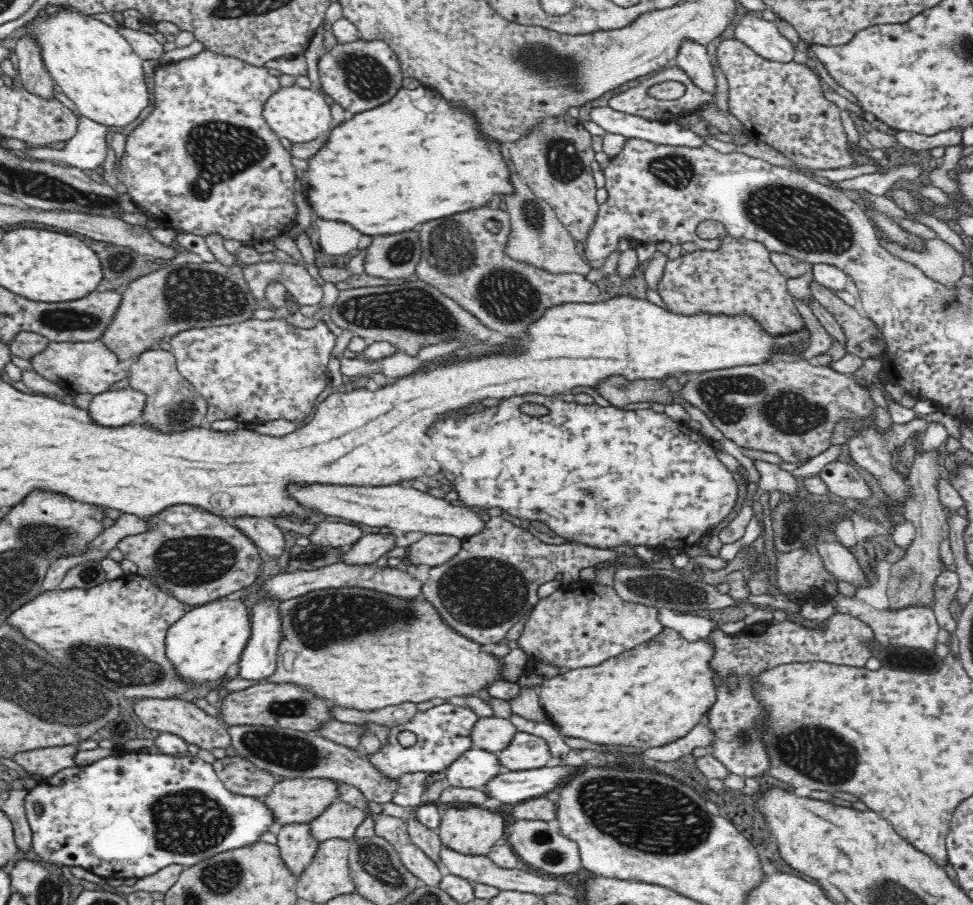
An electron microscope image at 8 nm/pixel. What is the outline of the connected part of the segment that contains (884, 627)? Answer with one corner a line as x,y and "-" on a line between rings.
838,593
829,603
835,612
848,614
863,620
874,631
875,639
884,647
906,647
912,649
933,650
936,648
936,637
940,626
936,622
933,608
924,606
907,606
900,610
878,610
856,596
846,596

